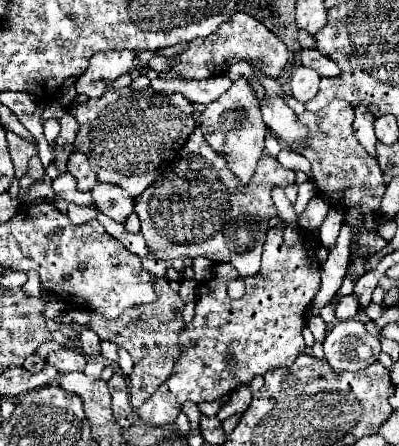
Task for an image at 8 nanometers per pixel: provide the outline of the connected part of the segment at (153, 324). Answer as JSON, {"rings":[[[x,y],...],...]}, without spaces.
{"rings":[[[157,278],[155,280],[155,292],[159,298],[151,304],[141,304],[137,308],[127,310],[117,320],[105,320],[97,314],[91,314],[89,328],[105,340],[111,340],[115,344],[121,344],[133,358],[135,366],[129,378],[129,396],[131,406],[141,408],[145,400],[151,398],[151,394],[171,378],[171,370],[175,368],[175,358],[179,356],[179,330],[183,330],[183,300],[177,292],[173,292],[167,284],[167,280]]]}

